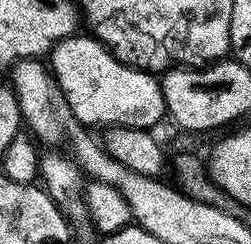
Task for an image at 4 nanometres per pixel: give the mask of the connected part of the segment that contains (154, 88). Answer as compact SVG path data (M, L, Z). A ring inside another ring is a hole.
M82 36L66 37L48 53L48 68L75 120L85 127L127 125L133 129L153 130L154 124L167 116L159 78L145 69L125 65L97 37Z

